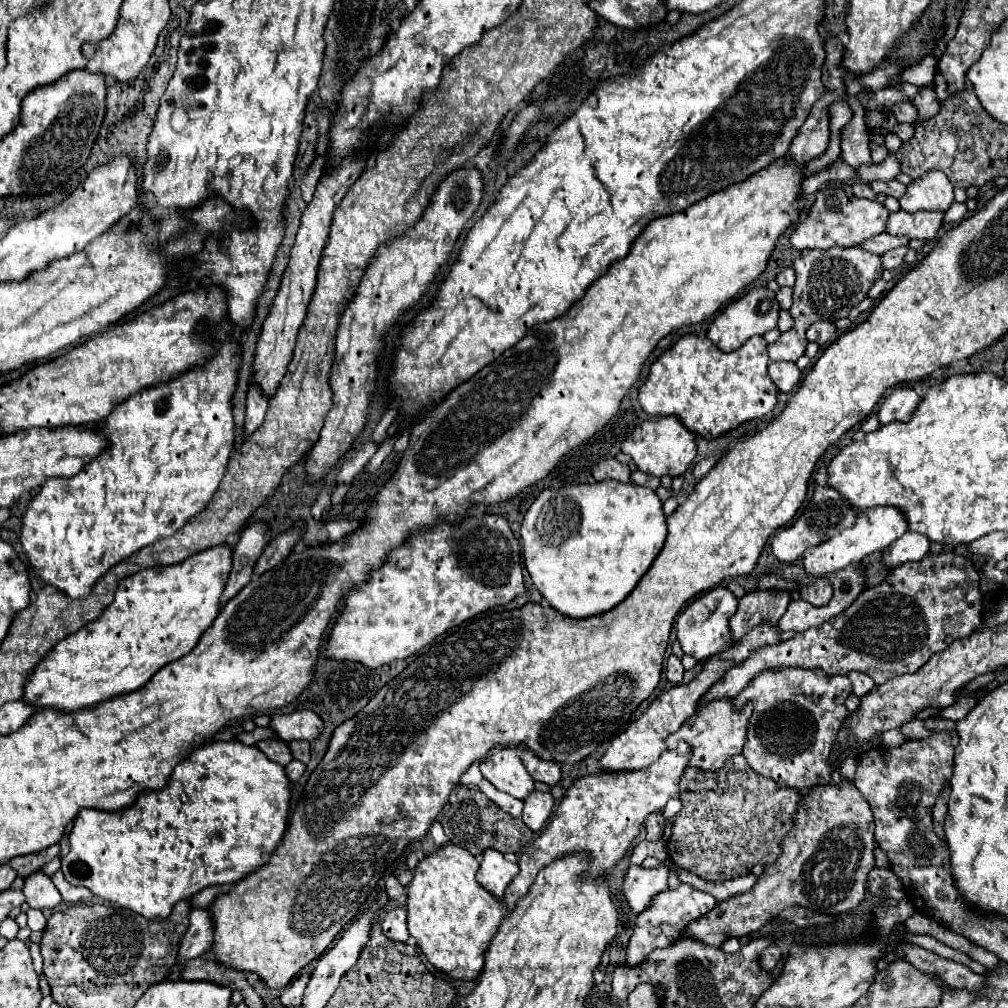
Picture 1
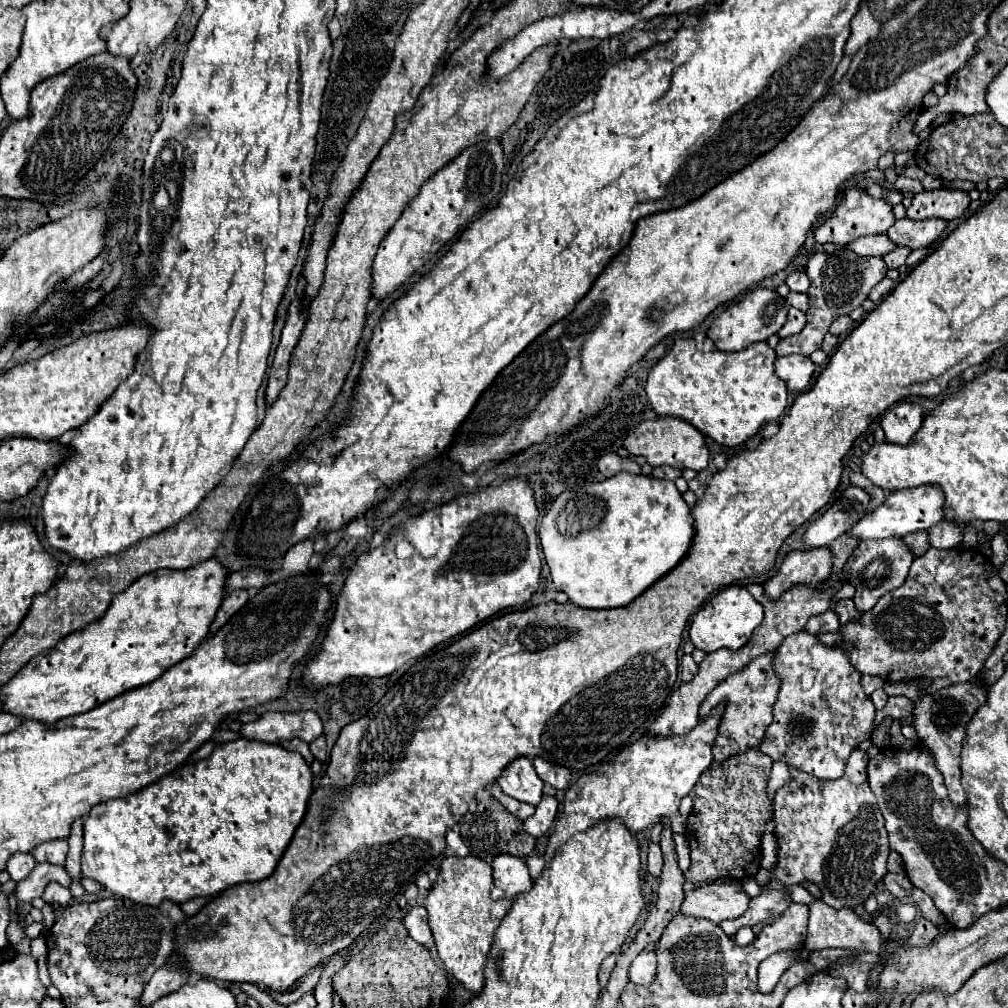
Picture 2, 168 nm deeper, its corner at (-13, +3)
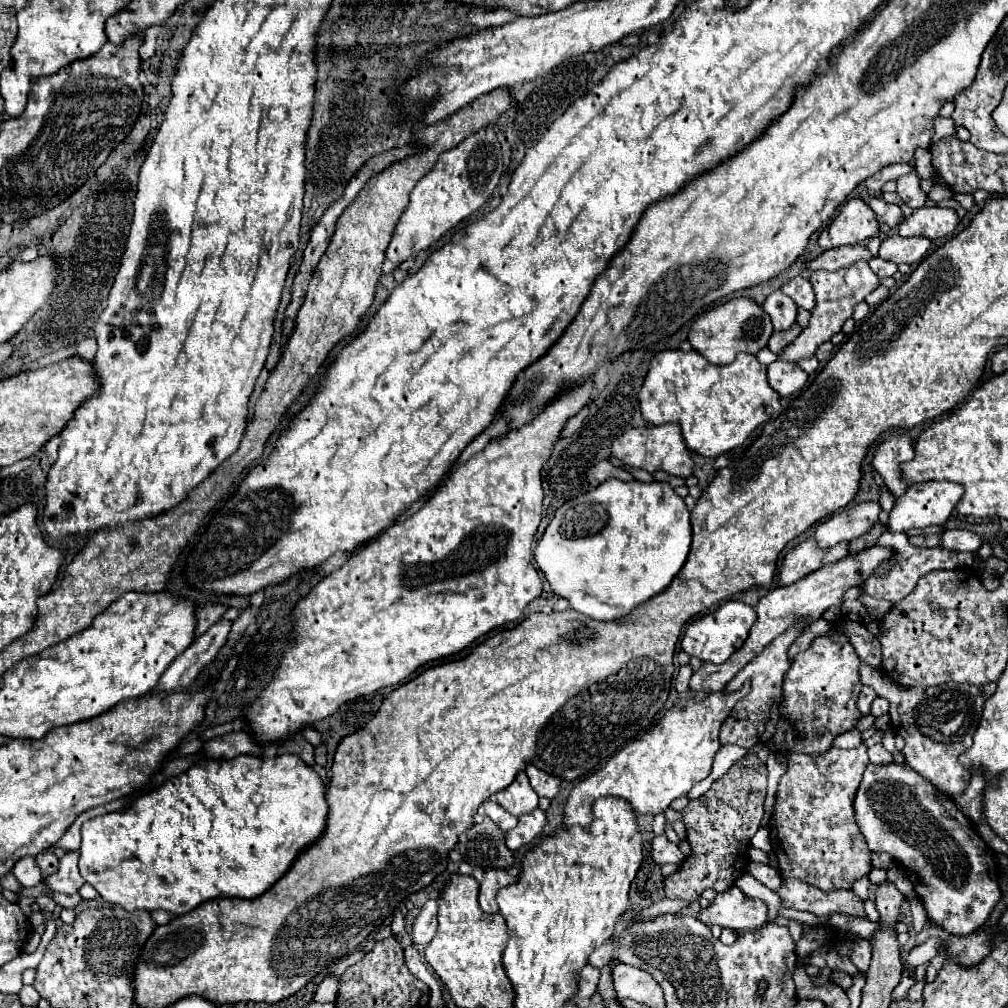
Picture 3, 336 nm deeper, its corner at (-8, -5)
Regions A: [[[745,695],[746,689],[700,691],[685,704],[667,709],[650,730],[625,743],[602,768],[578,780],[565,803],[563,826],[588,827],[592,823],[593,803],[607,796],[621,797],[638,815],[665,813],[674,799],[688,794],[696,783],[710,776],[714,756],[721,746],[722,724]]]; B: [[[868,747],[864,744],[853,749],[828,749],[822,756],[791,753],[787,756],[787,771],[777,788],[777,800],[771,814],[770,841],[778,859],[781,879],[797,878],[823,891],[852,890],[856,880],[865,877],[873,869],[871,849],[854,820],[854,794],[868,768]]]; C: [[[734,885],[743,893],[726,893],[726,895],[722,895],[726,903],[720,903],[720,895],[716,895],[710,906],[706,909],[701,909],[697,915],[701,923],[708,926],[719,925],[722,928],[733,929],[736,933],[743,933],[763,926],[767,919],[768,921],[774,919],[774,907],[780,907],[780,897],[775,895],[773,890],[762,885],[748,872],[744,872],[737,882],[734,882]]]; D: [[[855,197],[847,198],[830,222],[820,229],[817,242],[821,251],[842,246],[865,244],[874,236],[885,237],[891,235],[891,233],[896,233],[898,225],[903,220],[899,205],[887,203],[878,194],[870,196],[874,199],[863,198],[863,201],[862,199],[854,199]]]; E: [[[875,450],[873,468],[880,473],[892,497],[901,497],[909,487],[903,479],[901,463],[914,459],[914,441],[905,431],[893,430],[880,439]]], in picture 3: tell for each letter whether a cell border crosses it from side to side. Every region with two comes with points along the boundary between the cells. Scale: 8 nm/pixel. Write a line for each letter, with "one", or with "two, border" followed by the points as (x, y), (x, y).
A: one
B: one
C: two, border (743, 893), (747, 896), (757, 897), (765, 903), (767, 918)
D: two, border (866, 199), (866, 203), (877, 218), (878, 234)
E: one

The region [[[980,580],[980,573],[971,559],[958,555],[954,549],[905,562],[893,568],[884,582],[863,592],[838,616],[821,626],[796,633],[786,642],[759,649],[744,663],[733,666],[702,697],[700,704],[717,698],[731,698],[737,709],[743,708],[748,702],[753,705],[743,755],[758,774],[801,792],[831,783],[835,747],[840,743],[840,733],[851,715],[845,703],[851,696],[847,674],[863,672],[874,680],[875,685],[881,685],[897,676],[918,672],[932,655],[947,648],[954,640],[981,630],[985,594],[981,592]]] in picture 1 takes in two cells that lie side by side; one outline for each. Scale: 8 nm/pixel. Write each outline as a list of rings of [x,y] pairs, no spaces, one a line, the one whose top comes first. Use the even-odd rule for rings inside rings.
[[[954,549],[948,552],[942,550],[938,554],[926,554],[921,560],[905,562],[893,568],[884,582],[863,592],[838,616],[834,616],[821,626],[796,633],[786,642],[759,649],[744,663],[733,666],[702,697],[700,704],[717,698],[733,699],[758,673],[778,667],[820,668],[831,675],[847,675],[852,671],[863,672],[874,680],[875,685],[884,684],[904,674],[914,674],[932,655],[947,648],[954,640],[966,638],[971,632],[982,629],[985,594],[981,592],[980,580],[980,573],[971,559],[958,555]]]
[[[778,667],[758,673],[733,698],[733,706],[737,709],[743,708],[748,702],[753,705],[747,740],[743,746],[745,760],[758,774],[783,782],[786,787],[801,792],[813,786],[831,783],[835,747],[840,743],[840,733],[851,715],[845,703],[850,696],[851,683],[848,675],[831,675],[820,668],[801,667]]]

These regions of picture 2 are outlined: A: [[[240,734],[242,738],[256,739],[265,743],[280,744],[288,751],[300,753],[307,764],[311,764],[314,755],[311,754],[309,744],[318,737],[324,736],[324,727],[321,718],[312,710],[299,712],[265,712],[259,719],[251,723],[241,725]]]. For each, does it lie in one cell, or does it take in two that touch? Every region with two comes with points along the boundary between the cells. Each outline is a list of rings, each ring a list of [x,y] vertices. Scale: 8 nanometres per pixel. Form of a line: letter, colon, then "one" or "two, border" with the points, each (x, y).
A: two, border (279, 743), (283, 739), (296, 737), (308, 744)

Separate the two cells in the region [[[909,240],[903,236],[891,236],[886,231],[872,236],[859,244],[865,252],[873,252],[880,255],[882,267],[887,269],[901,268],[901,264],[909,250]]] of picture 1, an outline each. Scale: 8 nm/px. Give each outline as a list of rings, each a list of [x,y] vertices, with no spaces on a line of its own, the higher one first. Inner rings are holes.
[[[882,231],[882,234],[872,236],[866,241],[862,241],[859,244],[859,248],[862,248],[865,252],[873,252],[873,254],[884,254],[893,248],[899,248],[899,246],[908,245],[909,240],[903,236],[891,236],[886,231]]]
[[[908,245],[899,246],[899,248],[893,248],[888,252],[880,255],[882,267],[887,269],[901,268],[901,264],[909,250]]]

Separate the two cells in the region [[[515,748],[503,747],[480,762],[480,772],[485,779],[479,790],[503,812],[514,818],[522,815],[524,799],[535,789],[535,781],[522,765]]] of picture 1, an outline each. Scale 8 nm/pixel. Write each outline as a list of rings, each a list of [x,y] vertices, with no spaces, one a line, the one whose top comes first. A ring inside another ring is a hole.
[[[503,747],[500,752],[481,760],[480,772],[497,790],[524,801],[534,791],[535,781],[516,753],[515,748]]]
[[[486,779],[482,780],[478,788],[483,792],[483,795],[487,796],[487,799],[492,800],[503,812],[507,812],[514,818],[521,817],[524,804],[522,800],[517,800],[512,796],[506,795],[505,792],[497,790]]]

